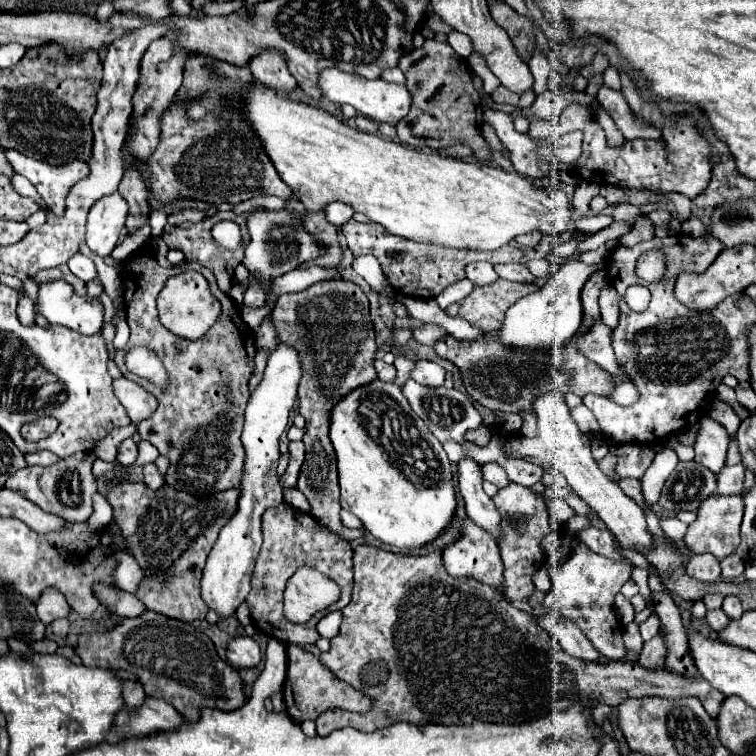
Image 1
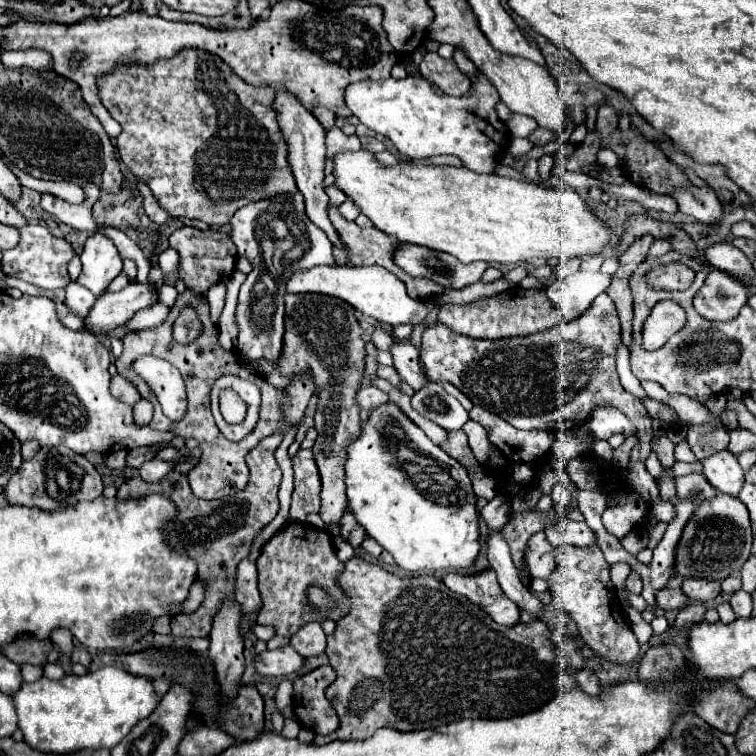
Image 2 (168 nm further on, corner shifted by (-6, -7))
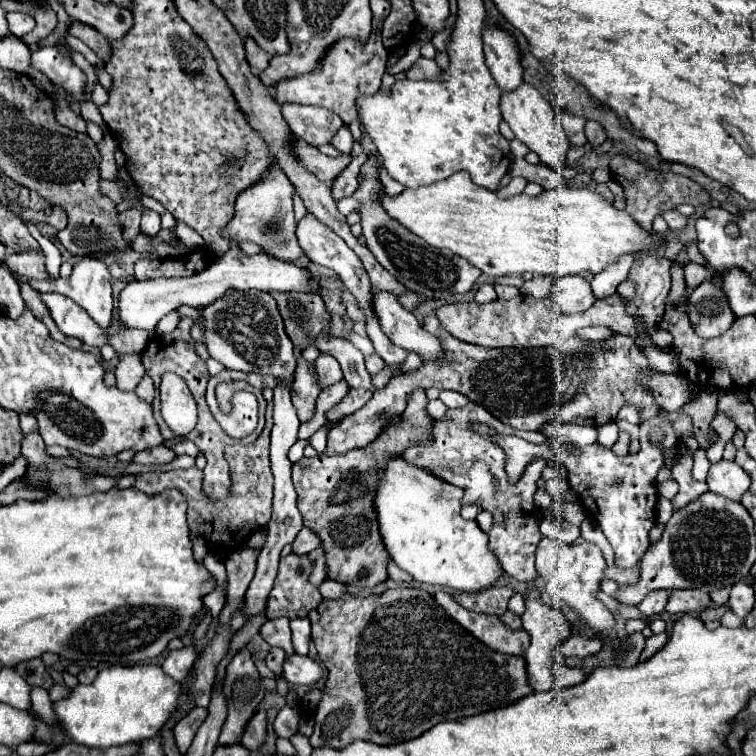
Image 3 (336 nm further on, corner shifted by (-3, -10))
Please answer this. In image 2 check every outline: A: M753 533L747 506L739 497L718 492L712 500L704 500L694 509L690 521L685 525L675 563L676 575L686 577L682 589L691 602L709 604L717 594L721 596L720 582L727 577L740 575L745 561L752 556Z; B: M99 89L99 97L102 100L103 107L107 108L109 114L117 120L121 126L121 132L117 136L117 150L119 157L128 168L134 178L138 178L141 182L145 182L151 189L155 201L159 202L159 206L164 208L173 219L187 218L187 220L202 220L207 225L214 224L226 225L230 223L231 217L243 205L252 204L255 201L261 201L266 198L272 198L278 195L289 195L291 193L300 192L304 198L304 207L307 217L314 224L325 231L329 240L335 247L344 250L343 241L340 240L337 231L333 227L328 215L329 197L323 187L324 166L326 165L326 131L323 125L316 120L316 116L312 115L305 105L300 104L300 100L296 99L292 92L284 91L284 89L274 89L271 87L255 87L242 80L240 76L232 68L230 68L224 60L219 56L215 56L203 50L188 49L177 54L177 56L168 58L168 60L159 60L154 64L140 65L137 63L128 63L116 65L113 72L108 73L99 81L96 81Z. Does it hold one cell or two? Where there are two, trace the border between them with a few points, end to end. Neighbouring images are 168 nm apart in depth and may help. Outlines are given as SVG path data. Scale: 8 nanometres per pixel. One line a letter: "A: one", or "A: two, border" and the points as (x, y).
A: two, border (686, 577), (716, 579), (719, 582)
B: two, border (276, 90), (273, 107), (276, 110), (278, 127), (286, 143), (286, 160), (298, 191)

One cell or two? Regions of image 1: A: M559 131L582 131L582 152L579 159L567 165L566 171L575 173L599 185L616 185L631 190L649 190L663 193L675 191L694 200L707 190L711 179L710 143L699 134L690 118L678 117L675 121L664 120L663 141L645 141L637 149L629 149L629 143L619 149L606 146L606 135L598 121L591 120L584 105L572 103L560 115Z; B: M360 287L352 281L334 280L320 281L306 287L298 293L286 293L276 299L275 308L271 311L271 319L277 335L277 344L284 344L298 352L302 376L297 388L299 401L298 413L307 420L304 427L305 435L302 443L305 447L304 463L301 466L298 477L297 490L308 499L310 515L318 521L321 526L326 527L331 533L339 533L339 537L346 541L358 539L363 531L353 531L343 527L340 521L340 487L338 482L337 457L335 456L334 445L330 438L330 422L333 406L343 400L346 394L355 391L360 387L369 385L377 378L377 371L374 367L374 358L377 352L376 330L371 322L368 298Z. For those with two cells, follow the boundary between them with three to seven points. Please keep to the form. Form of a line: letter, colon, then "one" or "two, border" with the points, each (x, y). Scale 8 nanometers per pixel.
A: one
B: one

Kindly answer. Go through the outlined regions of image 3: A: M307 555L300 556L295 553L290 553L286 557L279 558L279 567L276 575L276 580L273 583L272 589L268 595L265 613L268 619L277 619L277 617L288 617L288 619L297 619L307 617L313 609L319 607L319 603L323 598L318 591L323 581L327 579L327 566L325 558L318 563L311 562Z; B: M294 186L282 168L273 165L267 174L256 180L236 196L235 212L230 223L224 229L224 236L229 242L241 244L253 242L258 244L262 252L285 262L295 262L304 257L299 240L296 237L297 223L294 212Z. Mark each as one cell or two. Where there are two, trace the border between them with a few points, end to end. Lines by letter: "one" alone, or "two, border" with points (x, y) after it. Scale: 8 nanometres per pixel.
A: two, border (314, 562), (307, 579), (317, 587)
B: one

